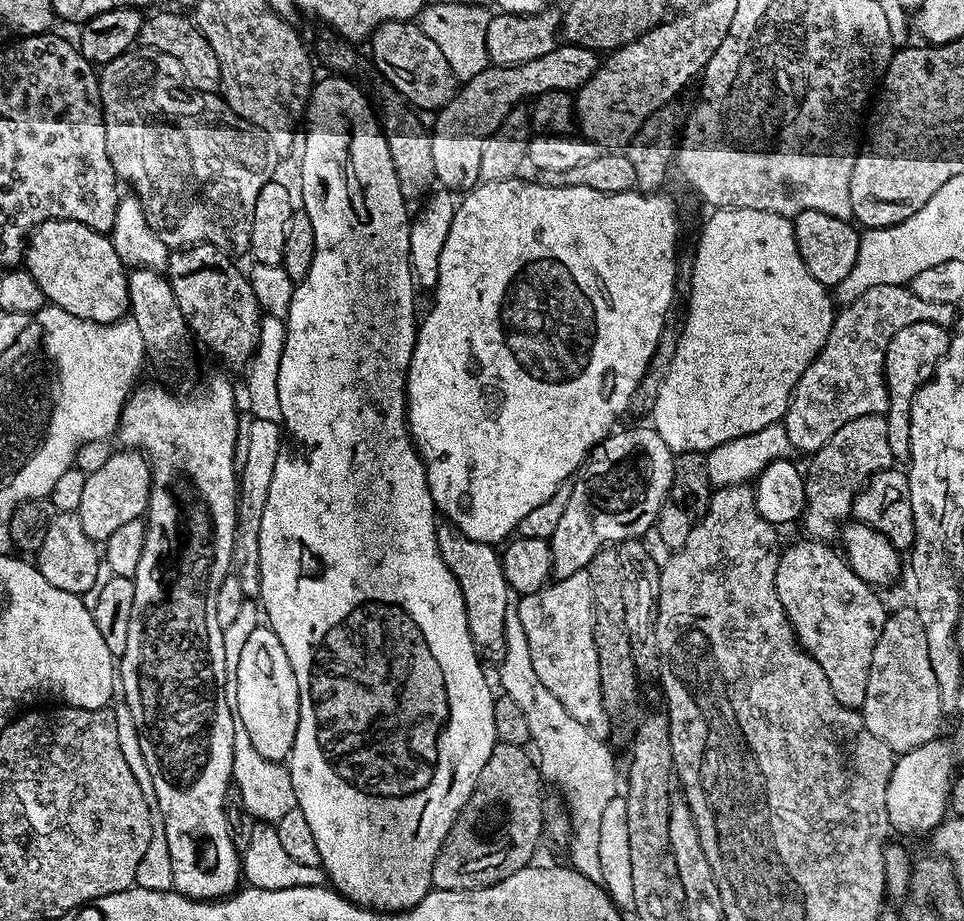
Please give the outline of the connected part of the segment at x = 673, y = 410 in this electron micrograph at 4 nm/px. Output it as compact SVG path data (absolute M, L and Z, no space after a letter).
M717 208L711 214L696 244L692 293L678 350L650 411L651 427L676 454L707 454L731 439L781 423L798 378L822 350L834 319L833 297L806 270L789 217L745 208Z

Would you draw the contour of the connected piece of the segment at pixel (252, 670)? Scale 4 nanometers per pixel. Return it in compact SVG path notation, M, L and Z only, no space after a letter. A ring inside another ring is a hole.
M267 626L254 629L245 638L240 653L235 653L234 659L238 662L234 715L243 735L244 732L248 735L253 750L262 759L287 761L298 734L300 695L298 678L294 678L290 658L286 658L286 650L282 642L278 642L278 634Z

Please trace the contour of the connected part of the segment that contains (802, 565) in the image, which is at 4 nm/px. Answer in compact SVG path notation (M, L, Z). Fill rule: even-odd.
M811 538L805 539L790 548L785 547L780 555L776 571L778 598L788 615L800 644L822 666L822 671L830 681L830 690L842 706L863 709L866 702L866 682L870 682L870 662L874 658L874 646L882 634L882 626L889 613L876 594L877 589L858 576L839 552L832 550L827 543Z

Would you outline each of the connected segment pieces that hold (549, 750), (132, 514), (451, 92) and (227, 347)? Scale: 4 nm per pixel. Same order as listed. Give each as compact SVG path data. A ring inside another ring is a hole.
M509 606L506 610L506 650L503 660L499 661L500 684L502 692L514 699L526 714L531 743L536 744L535 755L545 785L557 788L564 795L568 807L567 863L590 878L595 884L603 885L602 861L598 859L598 834L602 832L602 810L621 791L622 776L616 773L616 760L601 737L590 734L582 722L570 718L566 706L542 686L534 662L530 662L530 642L526 642L526 630L522 630L520 612Z
M140 450L113 451L98 470L86 475L86 487L82 489L82 502L76 513L82 522L82 530L91 540L105 542L118 526L141 519L148 511L148 495L152 485L152 470L148 458Z
M387 20L377 26L370 37L372 64L381 72L387 83L395 86L417 110L435 113L456 97L458 81L451 72L445 55L438 50L433 39L428 38L419 23L411 20Z
M213 244L177 248L168 257L166 275L188 323L189 333L198 338L232 368L243 369L258 346L262 309L247 275L236 269L231 255Z

